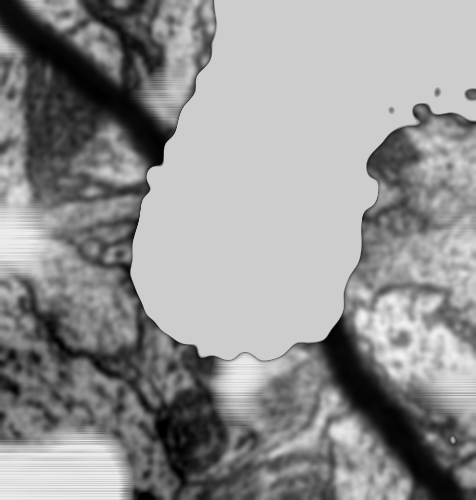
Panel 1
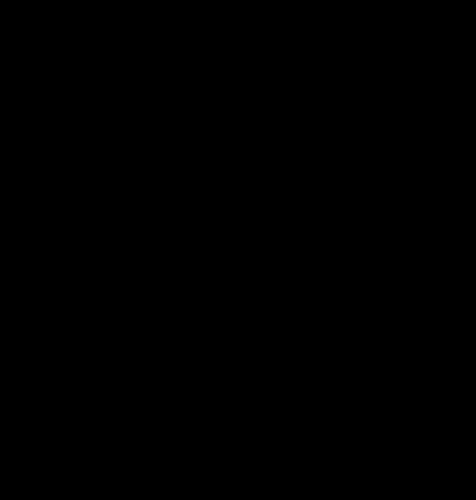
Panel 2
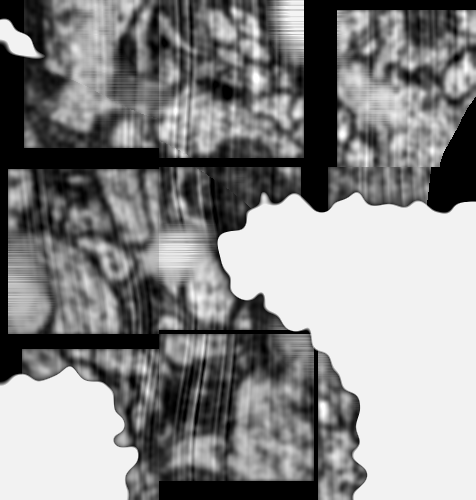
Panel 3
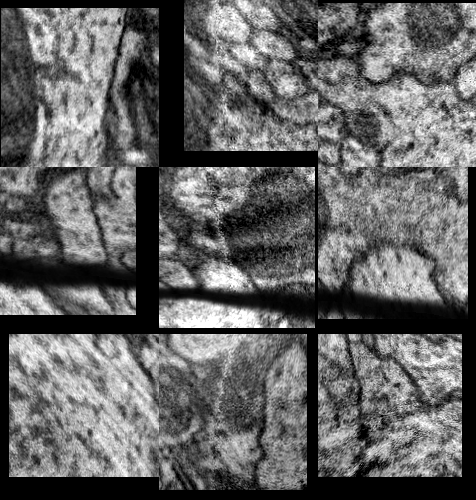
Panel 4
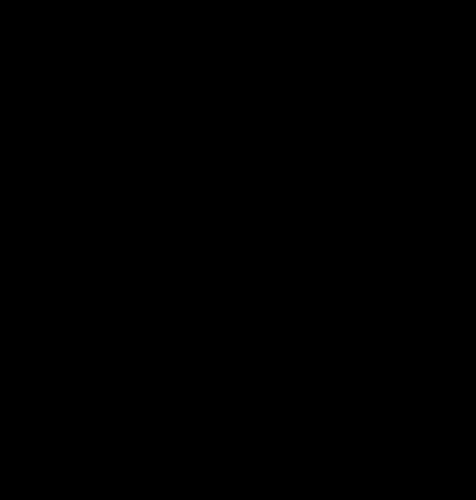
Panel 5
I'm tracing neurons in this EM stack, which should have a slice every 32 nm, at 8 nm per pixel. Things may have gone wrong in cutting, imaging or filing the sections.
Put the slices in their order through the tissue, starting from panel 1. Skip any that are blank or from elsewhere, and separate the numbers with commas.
1, 4, 3

